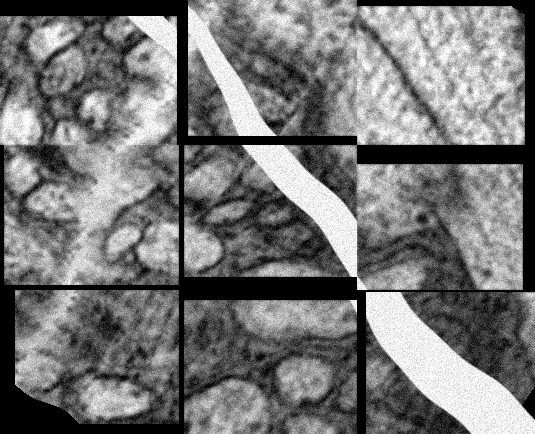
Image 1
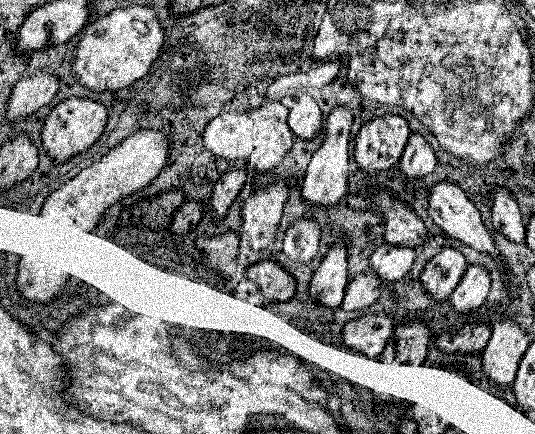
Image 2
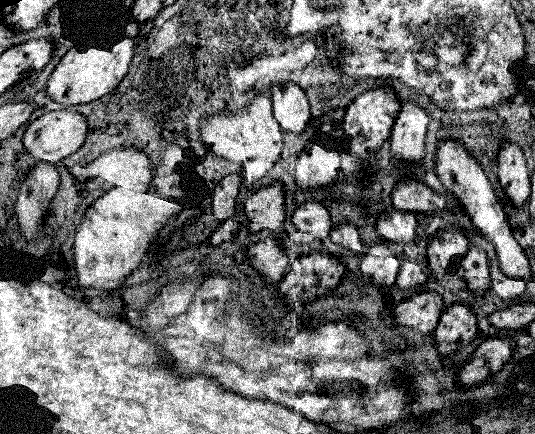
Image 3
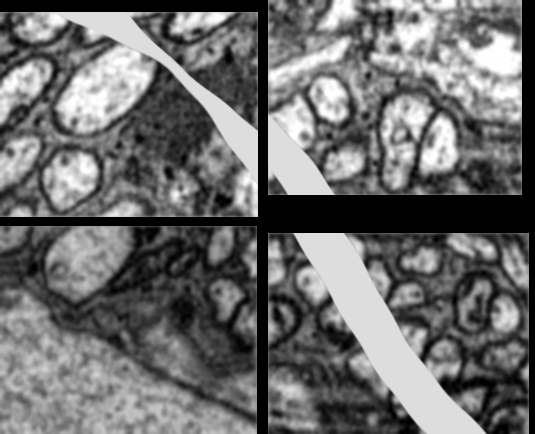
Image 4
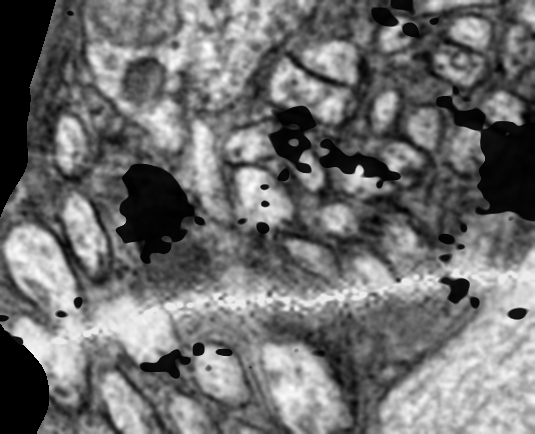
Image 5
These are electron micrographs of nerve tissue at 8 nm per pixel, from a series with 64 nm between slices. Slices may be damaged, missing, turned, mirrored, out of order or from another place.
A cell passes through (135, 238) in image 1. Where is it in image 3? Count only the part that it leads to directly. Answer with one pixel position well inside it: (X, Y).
(292, 111)

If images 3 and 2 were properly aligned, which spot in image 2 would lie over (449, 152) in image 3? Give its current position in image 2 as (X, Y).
(447, 203)

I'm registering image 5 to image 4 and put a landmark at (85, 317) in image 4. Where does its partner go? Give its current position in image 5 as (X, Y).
(357, 411)

